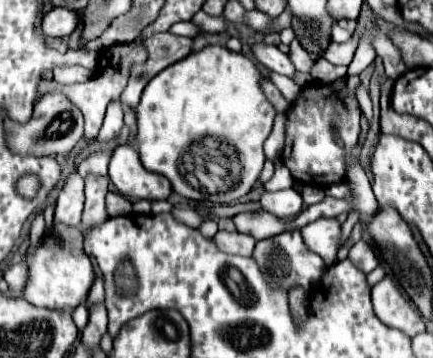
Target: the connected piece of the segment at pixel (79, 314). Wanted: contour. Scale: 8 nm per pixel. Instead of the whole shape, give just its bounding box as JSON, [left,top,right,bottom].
[72,303,88,331]

